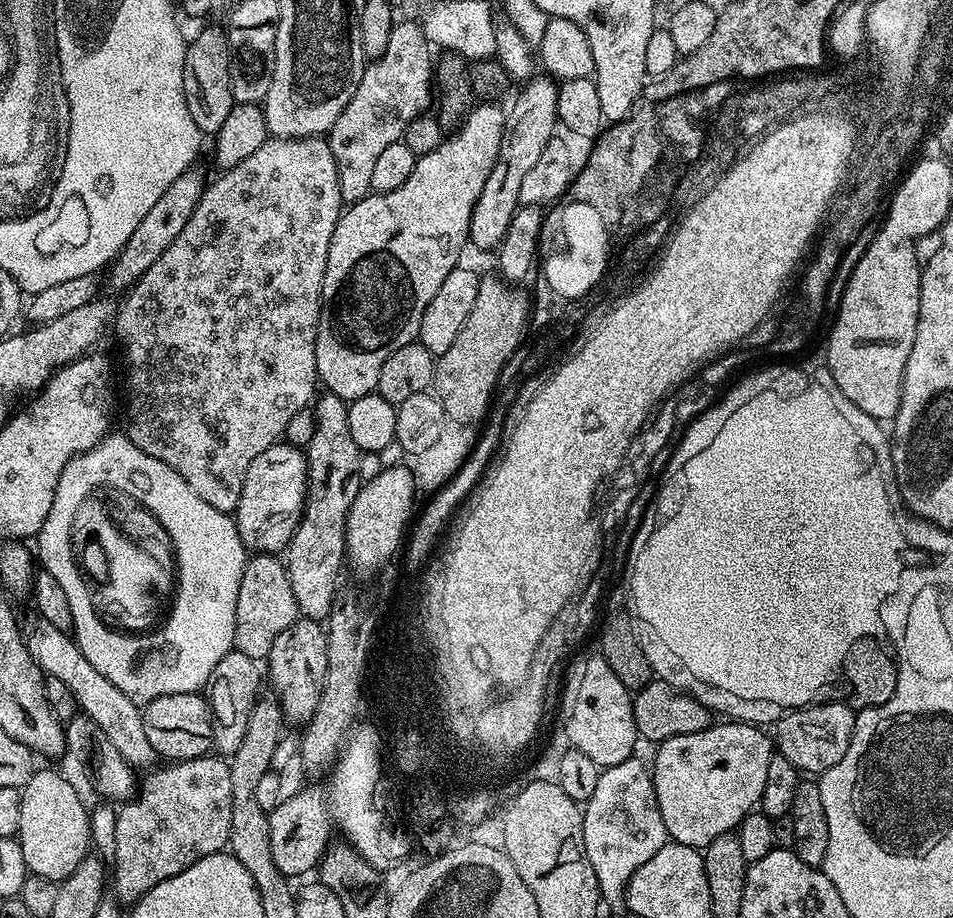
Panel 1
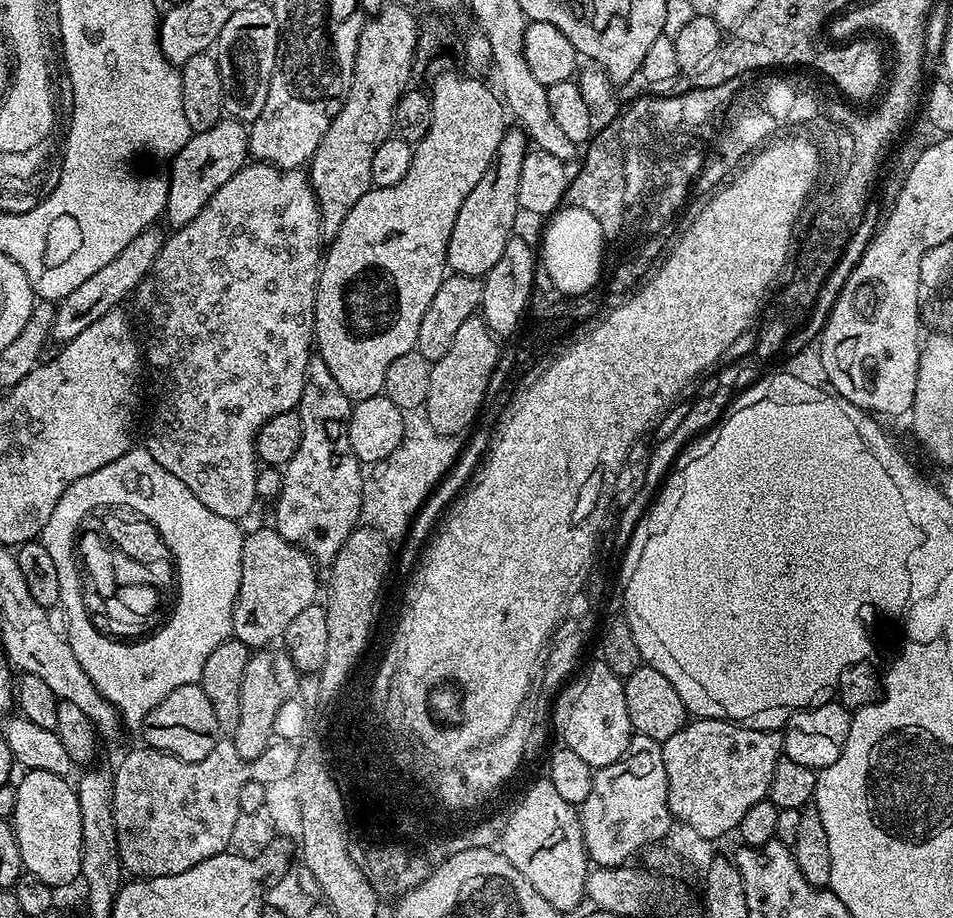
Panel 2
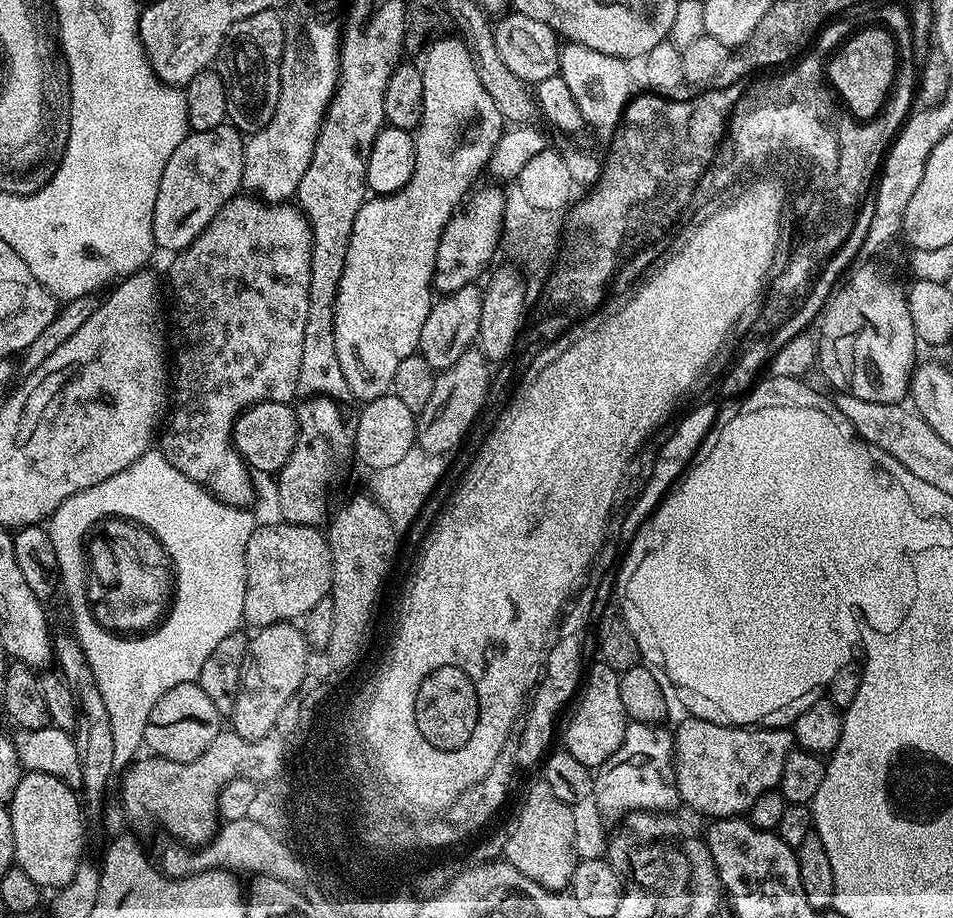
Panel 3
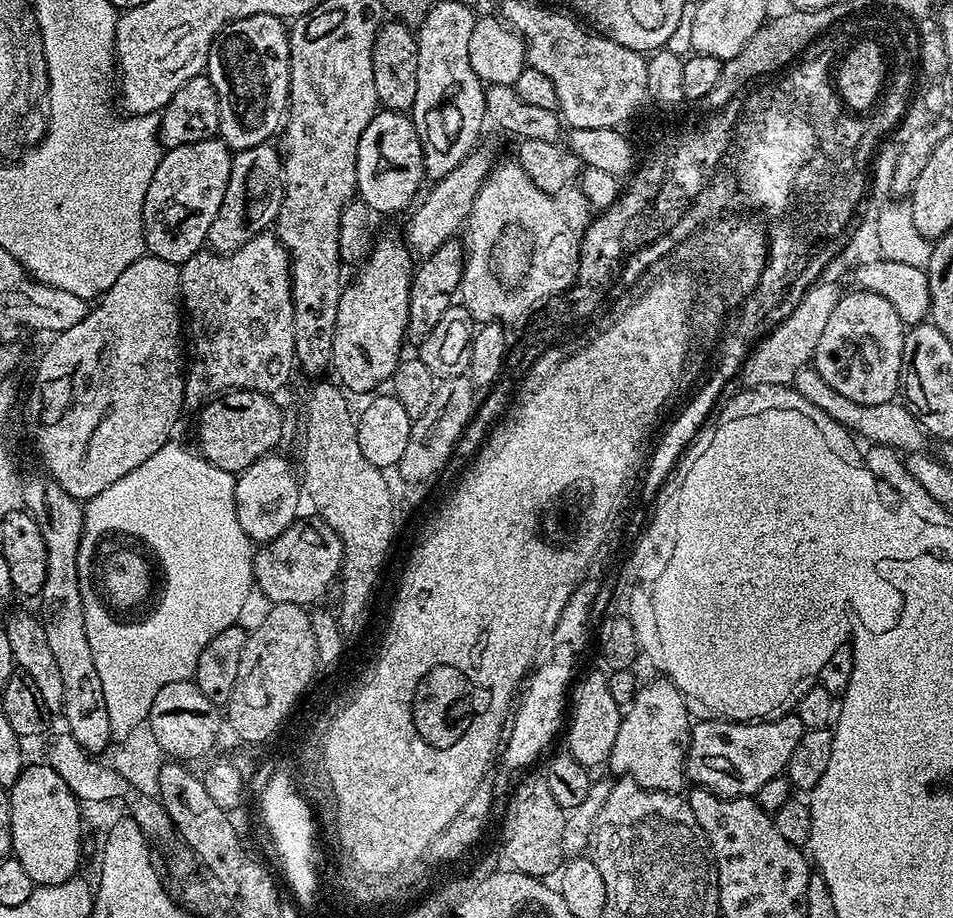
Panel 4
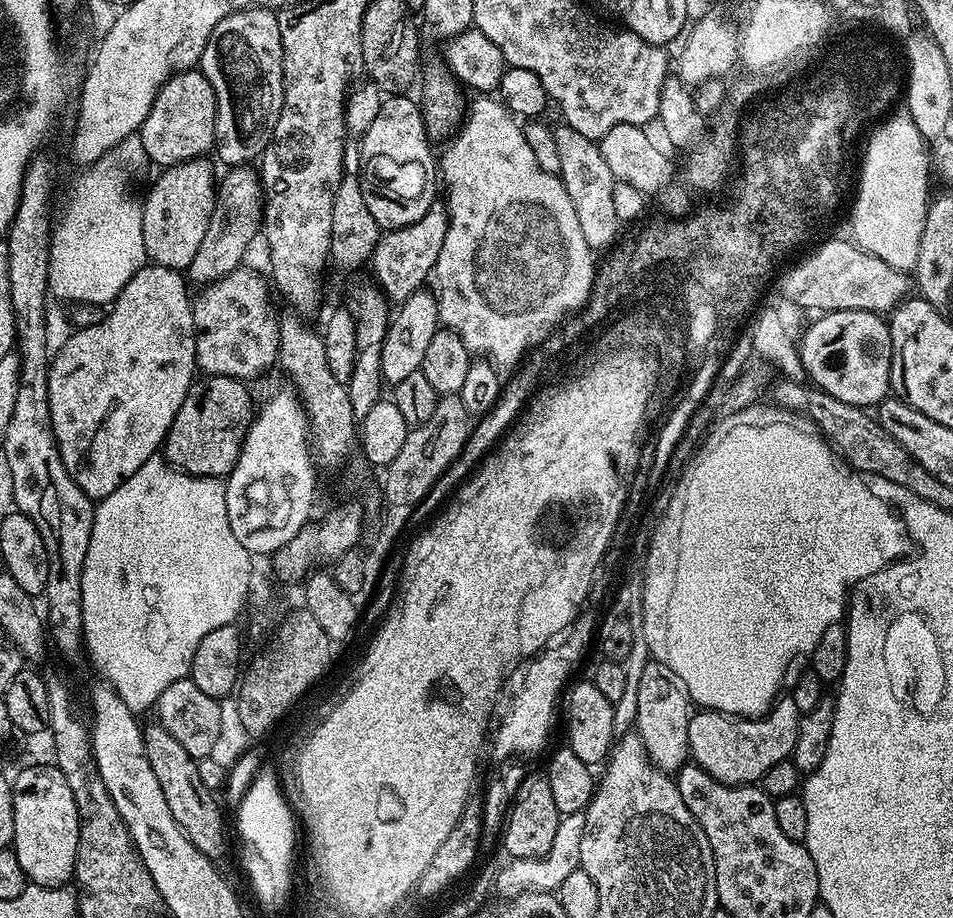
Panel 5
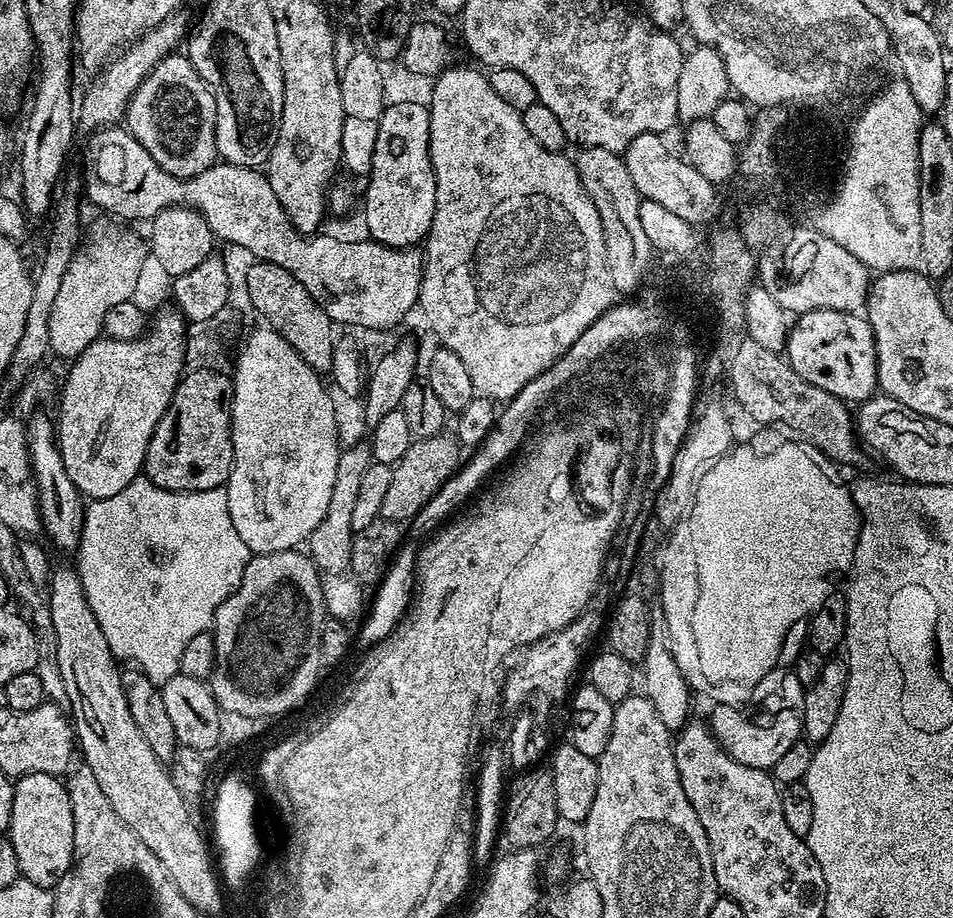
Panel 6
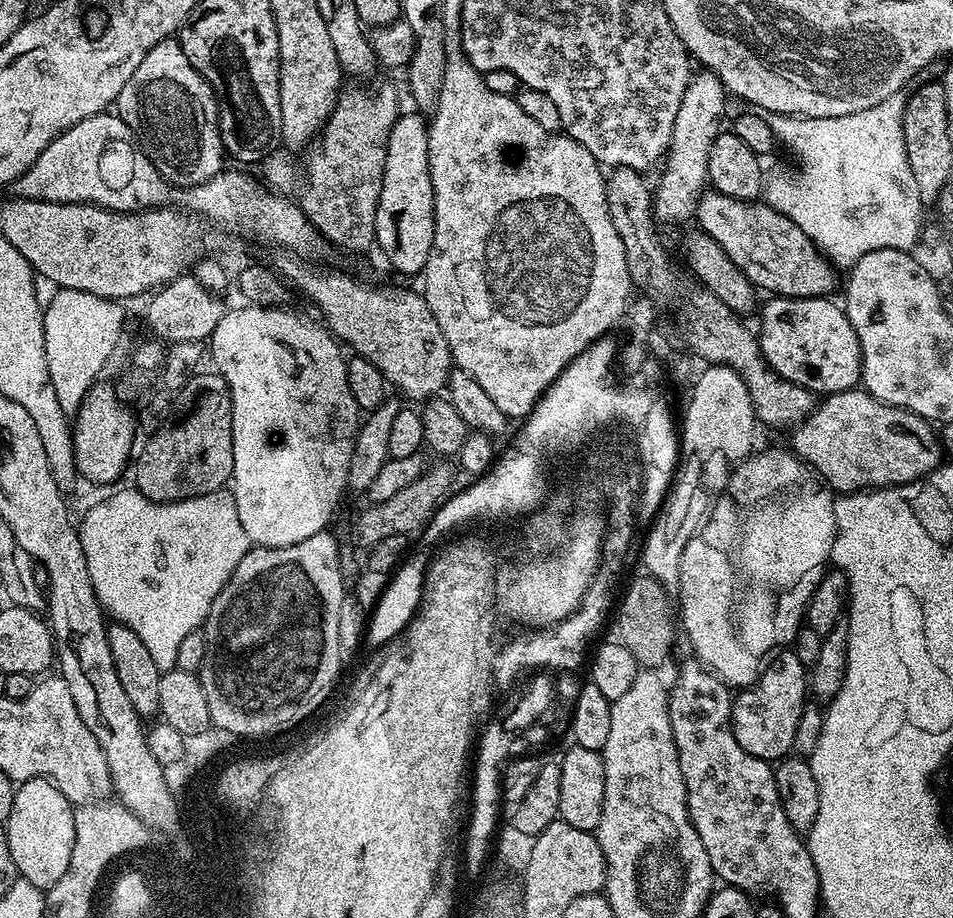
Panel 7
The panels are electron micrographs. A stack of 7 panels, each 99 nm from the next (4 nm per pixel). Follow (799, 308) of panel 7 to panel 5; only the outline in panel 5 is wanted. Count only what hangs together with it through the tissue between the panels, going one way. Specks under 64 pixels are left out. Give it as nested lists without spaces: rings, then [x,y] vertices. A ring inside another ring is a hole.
[[[838,310],[825,312],[815,317],[812,325],[803,329],[798,340],[800,361],[804,367],[805,377],[815,387],[826,394],[838,398],[847,404],[853,404],[865,410],[879,405],[880,401],[889,395],[888,387],[894,384],[894,369],[892,367],[892,339],[888,329],[888,320],[881,313],[866,310]]]

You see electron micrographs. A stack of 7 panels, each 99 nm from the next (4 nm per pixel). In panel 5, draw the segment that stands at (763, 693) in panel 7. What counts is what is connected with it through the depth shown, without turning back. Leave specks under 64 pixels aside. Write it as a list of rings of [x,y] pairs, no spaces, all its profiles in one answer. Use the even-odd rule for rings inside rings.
[[[791,698],[777,699],[764,715],[755,718],[696,710],[688,718],[688,751],[700,768],[724,784],[755,785],[770,766],[791,757],[801,715]]]

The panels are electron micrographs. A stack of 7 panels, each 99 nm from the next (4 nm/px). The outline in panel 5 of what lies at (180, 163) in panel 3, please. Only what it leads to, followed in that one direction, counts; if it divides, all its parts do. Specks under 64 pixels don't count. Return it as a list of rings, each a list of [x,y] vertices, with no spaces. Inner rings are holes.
[[[201,158],[167,165],[161,171],[164,173],[153,182],[148,197],[143,197],[143,248],[151,263],[187,270],[190,262],[194,262],[194,253],[206,235],[206,226],[210,226],[210,218],[216,208],[218,176],[212,173],[208,162]]]

